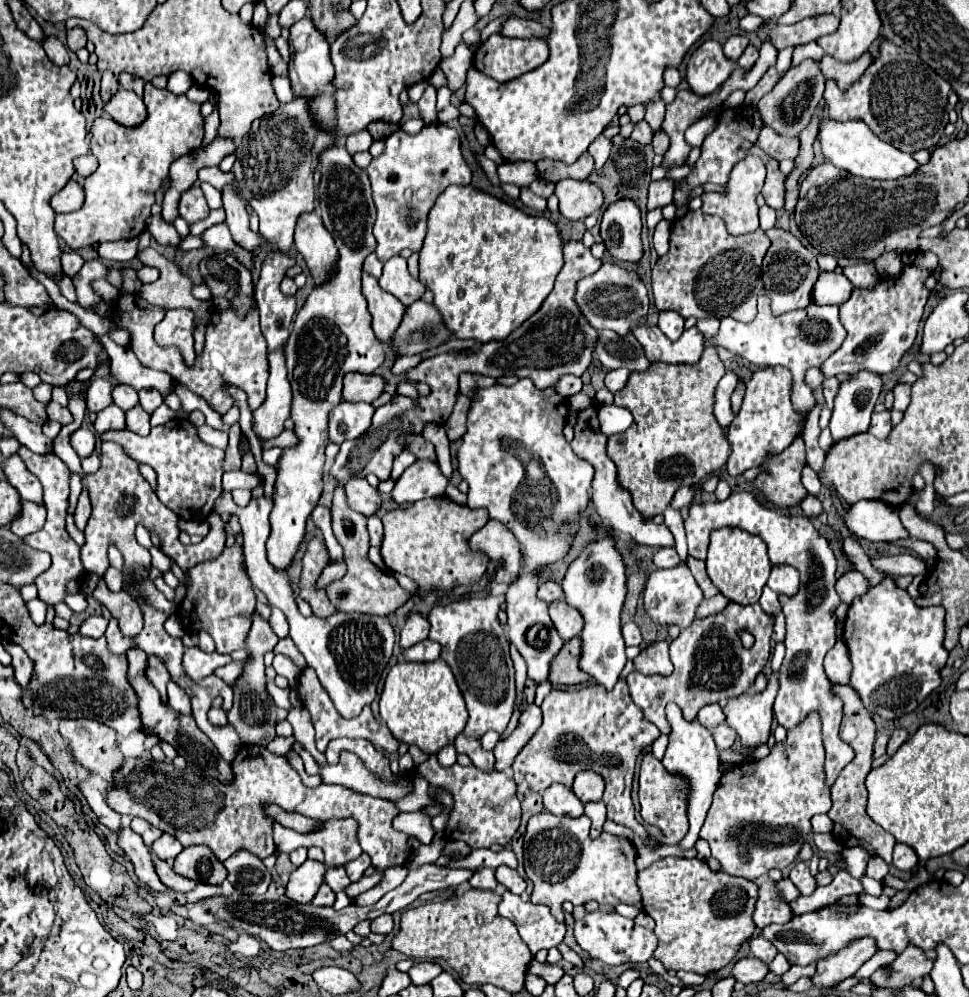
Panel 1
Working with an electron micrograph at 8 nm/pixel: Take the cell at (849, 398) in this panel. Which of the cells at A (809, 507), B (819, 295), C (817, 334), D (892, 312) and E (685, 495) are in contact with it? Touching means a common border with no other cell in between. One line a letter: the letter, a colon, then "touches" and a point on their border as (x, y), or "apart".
A: apart
B: apart
C: apart
D: touches (867, 371)
E: apart

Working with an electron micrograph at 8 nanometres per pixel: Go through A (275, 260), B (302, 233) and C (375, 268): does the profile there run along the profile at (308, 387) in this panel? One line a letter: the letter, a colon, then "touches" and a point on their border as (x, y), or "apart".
A: touches (290, 331)
B: touches (335, 245)
C: touches (363, 261)

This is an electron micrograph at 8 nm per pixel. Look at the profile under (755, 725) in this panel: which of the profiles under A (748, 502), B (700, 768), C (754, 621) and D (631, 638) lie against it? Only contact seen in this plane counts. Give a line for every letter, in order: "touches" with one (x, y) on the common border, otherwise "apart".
A: touches (775, 694)
B: apart
C: touches (735, 696)
D: apart

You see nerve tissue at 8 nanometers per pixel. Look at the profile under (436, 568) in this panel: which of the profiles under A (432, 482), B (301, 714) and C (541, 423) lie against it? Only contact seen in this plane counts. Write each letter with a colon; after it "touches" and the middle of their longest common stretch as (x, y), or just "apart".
A: touches (422, 499)
B: apart
C: touches (479, 507)

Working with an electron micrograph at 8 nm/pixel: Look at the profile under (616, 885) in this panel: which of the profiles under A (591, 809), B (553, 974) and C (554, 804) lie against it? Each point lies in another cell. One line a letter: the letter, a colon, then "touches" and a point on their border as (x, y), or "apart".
A: touches (589, 827)
B: apart
C: touches (562, 815)

